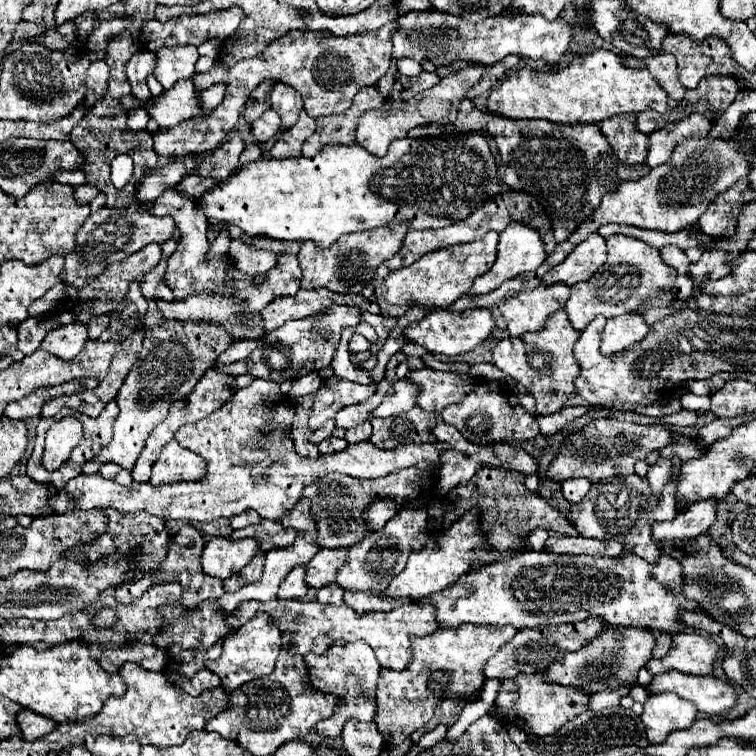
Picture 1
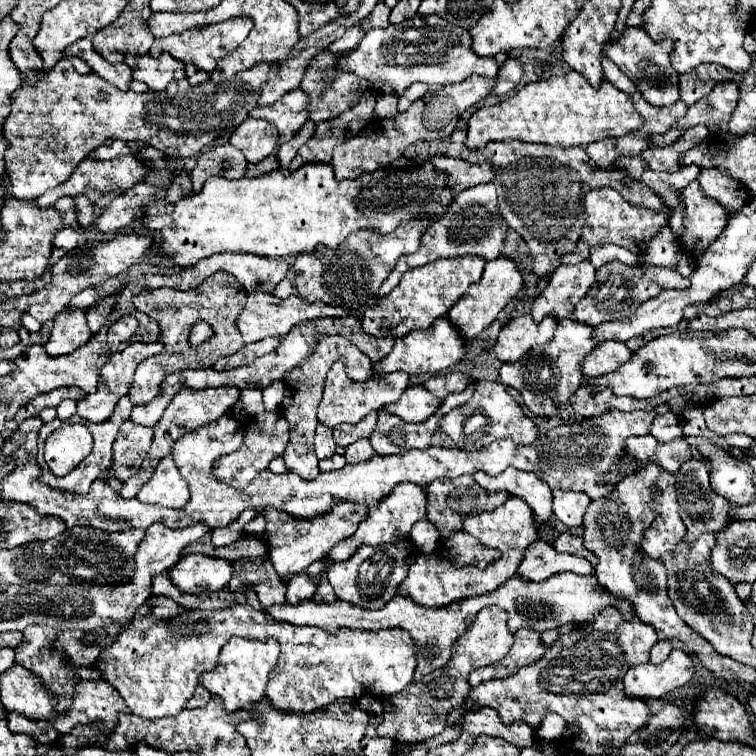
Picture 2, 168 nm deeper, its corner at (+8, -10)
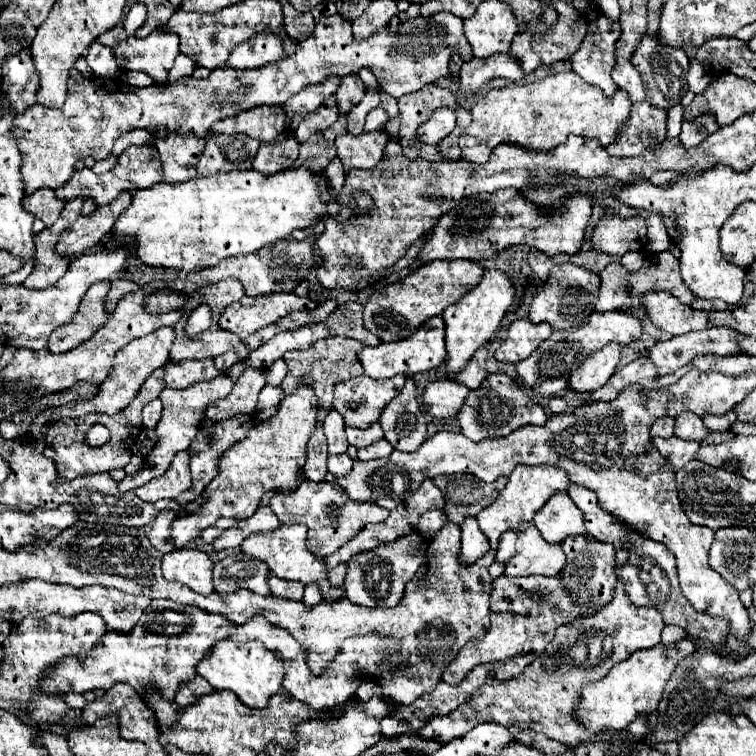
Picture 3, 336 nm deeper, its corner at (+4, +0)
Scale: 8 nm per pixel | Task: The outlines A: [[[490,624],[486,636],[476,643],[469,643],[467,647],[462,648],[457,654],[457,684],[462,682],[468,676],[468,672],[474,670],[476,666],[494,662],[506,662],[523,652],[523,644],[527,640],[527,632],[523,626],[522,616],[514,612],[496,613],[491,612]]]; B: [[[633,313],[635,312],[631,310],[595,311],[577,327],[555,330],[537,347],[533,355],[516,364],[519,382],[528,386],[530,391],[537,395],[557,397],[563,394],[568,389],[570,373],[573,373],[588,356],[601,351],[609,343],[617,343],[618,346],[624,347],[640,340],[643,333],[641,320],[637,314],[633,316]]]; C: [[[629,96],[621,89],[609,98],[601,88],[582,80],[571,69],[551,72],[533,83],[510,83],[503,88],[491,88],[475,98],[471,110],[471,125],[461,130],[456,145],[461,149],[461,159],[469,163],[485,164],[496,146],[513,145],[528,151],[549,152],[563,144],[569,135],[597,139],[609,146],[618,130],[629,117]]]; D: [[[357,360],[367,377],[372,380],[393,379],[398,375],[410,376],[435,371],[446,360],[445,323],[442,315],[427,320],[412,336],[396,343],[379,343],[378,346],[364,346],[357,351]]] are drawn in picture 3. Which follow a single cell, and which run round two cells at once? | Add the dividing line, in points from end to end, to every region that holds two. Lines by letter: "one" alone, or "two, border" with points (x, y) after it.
A: one
B: one
C: one
D: one

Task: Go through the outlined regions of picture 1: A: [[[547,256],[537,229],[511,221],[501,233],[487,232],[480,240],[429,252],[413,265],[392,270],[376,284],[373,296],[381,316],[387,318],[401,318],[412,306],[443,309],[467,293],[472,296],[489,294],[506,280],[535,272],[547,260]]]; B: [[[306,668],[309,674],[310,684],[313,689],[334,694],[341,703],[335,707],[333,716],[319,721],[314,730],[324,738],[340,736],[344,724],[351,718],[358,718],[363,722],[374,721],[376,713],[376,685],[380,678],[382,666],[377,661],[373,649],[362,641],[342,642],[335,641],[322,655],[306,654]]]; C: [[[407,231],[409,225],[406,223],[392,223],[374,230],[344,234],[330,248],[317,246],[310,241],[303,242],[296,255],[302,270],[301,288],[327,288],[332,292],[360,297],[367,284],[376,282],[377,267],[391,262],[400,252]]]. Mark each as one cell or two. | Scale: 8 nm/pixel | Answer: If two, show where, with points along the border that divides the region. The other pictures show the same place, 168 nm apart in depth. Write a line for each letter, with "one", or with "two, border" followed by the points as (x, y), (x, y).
A: two, border (499, 233), (496, 255), (492, 265), (472, 282), (468, 290), (469, 292)
B: one
C: one

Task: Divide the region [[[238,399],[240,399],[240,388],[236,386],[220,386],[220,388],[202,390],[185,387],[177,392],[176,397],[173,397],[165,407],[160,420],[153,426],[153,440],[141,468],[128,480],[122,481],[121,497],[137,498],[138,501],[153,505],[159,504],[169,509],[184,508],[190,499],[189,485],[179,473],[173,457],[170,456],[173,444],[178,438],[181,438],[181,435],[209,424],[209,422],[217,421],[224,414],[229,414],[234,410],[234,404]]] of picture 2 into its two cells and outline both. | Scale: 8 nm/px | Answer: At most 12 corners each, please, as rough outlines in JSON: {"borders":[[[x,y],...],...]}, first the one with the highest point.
{"borders":[[[236,386],[185,387],[153,426],[141,468],[122,481],[136,498],[181,435],[217,421],[240,399]],[[173,457],[155,467],[136,498],[169,509],[190,499]]]}

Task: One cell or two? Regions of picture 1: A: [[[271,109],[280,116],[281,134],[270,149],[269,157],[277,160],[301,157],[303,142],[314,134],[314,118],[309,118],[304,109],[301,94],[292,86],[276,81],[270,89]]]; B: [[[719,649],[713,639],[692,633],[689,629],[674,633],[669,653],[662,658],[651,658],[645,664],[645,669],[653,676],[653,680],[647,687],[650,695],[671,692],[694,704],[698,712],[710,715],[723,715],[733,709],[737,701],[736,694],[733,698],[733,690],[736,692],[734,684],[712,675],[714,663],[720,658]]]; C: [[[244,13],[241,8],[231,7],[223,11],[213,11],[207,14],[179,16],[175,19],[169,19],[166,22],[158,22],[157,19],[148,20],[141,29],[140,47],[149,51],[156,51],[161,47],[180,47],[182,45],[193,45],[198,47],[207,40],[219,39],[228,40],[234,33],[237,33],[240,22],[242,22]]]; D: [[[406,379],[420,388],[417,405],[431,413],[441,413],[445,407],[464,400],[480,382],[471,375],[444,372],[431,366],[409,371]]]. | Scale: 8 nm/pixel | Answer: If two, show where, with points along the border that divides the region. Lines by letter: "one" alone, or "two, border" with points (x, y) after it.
A: two, border (303, 108), (298, 113), (296, 122), (290, 127), (282, 129)
B: two, border (711, 675), (685, 674), (682, 671), (672, 670), (653, 677)
C: one
D: one

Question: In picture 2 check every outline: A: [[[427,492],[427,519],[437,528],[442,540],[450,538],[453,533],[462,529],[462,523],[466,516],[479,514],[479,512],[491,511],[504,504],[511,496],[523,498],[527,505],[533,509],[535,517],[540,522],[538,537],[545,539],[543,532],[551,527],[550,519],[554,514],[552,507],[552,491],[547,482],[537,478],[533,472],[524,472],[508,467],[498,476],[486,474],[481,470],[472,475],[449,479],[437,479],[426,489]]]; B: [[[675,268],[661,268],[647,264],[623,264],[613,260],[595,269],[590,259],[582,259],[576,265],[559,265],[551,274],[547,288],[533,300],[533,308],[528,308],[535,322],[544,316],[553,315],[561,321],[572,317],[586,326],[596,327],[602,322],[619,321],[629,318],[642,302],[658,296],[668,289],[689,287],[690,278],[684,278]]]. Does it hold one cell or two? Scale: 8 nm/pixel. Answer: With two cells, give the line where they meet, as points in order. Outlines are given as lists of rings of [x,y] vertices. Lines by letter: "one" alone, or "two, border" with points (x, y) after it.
A: two, border (472, 475), (483, 488), (489, 490), (505, 489), (512, 495)
B: two, border (596, 269), (595, 281), (572, 308), (572, 316)

